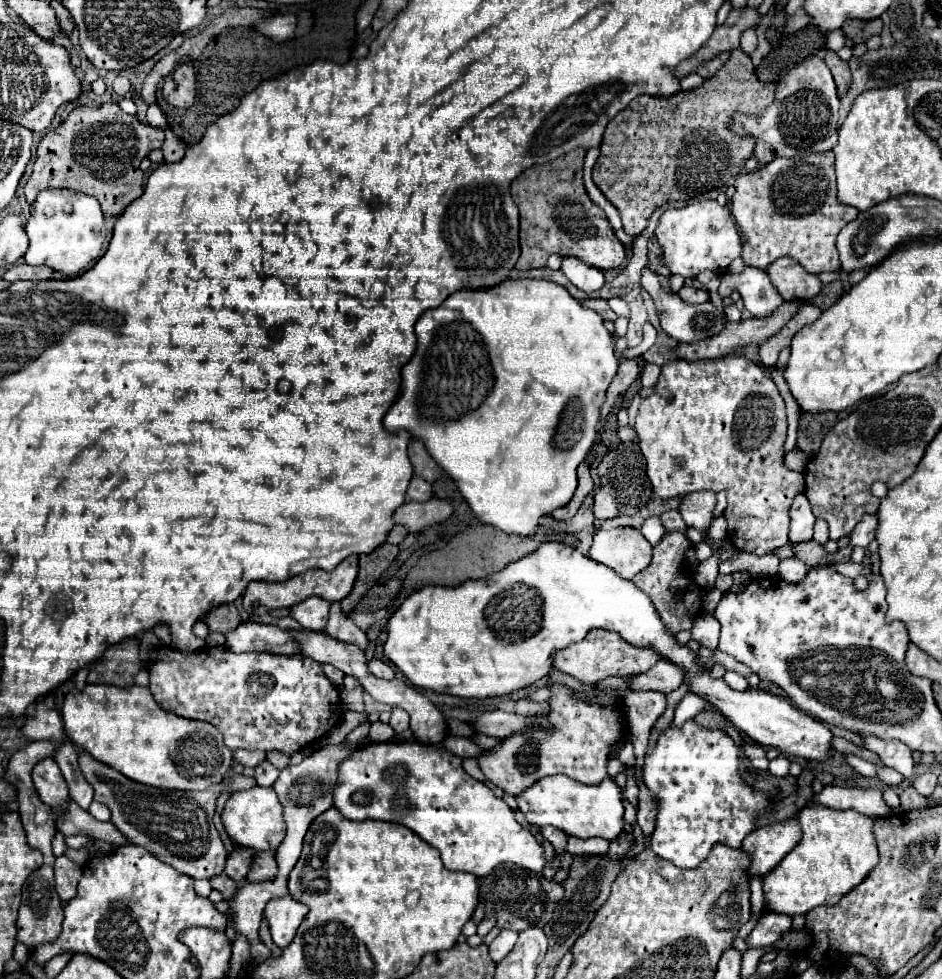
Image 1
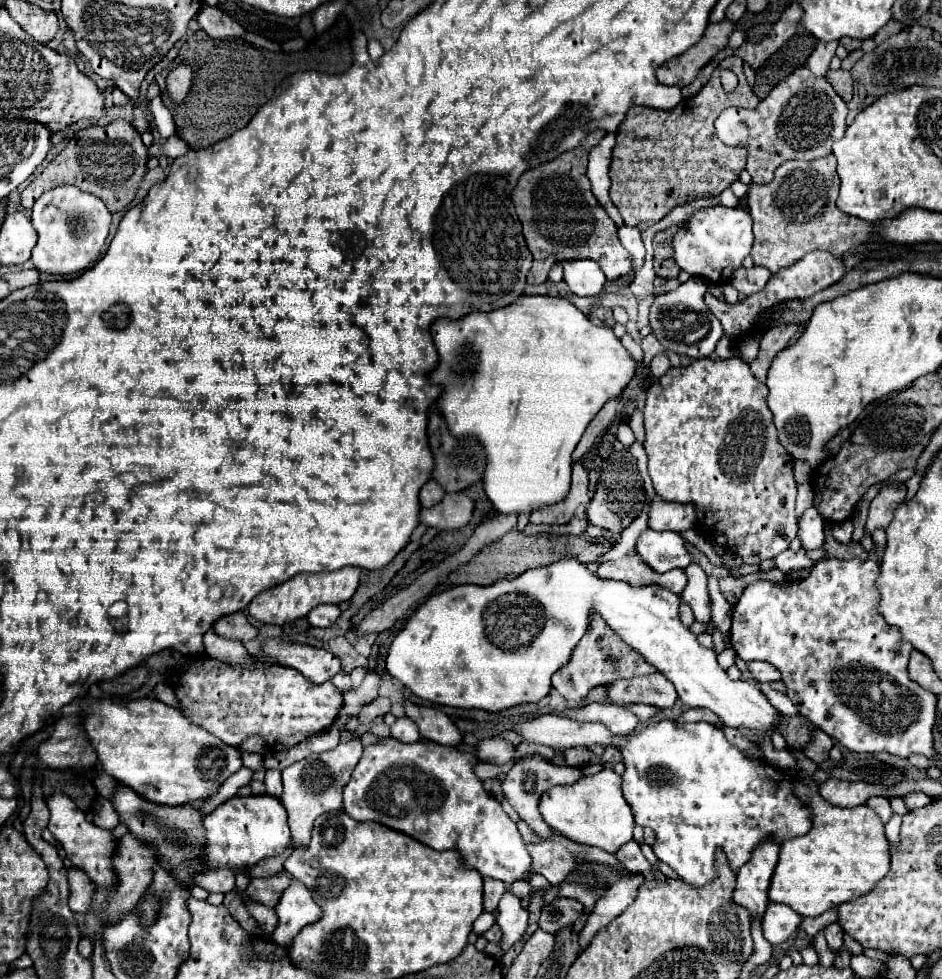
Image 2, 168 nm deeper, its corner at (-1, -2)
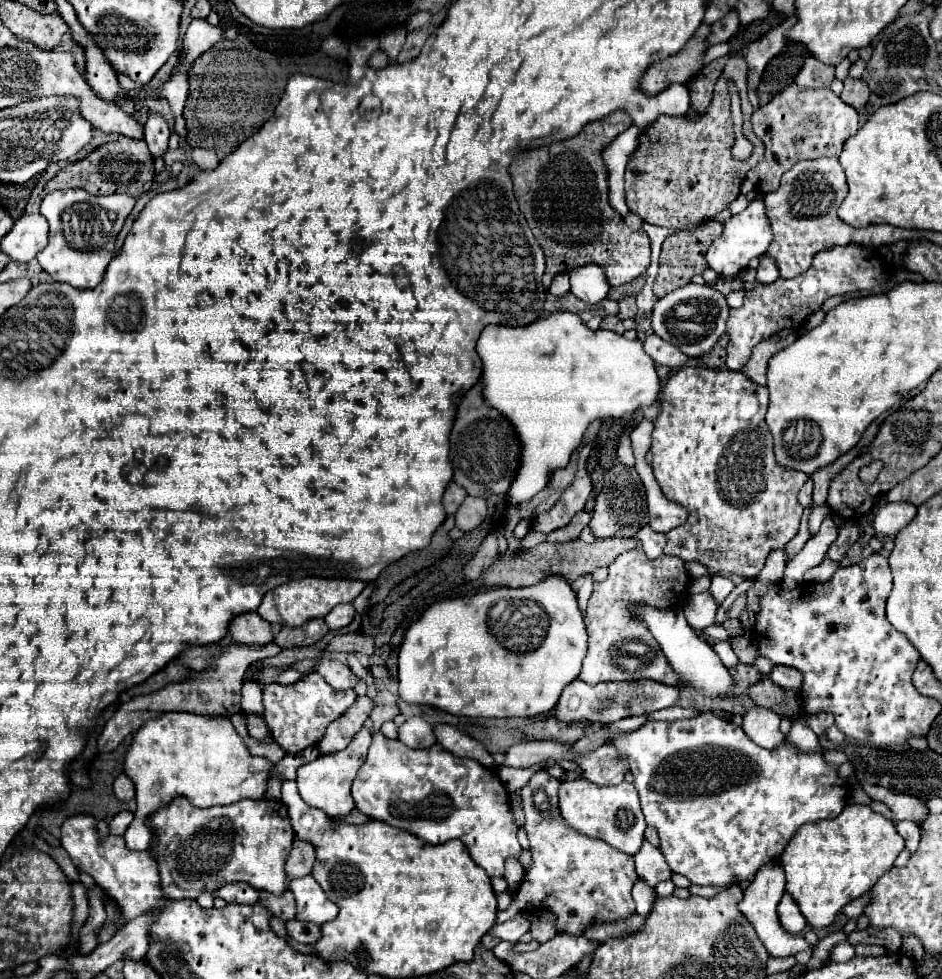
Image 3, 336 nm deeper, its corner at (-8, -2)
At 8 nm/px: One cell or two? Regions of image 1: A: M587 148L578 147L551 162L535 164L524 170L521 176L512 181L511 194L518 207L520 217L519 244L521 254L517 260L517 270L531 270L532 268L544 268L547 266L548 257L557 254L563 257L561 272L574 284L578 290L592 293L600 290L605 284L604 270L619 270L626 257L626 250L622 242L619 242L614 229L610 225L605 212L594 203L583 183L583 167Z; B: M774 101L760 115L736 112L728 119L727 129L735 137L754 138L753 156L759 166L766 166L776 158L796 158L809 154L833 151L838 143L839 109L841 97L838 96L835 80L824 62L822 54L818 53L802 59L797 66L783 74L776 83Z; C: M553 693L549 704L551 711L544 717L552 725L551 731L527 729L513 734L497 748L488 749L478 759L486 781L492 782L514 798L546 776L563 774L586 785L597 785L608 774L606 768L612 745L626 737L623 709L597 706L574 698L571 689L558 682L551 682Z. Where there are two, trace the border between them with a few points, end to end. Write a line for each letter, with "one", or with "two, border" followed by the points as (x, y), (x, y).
A: two, border (563, 257), (577, 257), (586, 264), (598, 267), (603, 271)
B: one
C: one

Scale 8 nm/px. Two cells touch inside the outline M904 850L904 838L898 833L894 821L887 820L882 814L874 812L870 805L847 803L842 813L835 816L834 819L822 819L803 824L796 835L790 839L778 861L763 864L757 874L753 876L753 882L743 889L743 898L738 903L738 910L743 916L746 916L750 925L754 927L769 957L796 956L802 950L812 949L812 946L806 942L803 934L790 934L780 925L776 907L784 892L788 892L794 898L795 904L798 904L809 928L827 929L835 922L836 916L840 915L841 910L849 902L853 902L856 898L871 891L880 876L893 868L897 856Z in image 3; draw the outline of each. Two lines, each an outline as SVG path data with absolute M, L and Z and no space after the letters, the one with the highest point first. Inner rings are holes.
M847 803L842 813L834 819L803 824L790 839L777 864L784 871L785 892L794 898L809 928L818 930L827 929L849 902L871 891L880 876L893 868L897 856L904 850L904 838L898 833L894 821L887 820L882 814L874 812L870 805Z
M777 861L763 864L757 874L753 876L753 882L743 889L743 898L738 903L738 910L746 916L750 925L754 927L758 938L766 948L769 957L784 958L796 956L802 950L810 950L812 946L806 942L803 934L790 934L780 925L776 907L785 892L785 876Z

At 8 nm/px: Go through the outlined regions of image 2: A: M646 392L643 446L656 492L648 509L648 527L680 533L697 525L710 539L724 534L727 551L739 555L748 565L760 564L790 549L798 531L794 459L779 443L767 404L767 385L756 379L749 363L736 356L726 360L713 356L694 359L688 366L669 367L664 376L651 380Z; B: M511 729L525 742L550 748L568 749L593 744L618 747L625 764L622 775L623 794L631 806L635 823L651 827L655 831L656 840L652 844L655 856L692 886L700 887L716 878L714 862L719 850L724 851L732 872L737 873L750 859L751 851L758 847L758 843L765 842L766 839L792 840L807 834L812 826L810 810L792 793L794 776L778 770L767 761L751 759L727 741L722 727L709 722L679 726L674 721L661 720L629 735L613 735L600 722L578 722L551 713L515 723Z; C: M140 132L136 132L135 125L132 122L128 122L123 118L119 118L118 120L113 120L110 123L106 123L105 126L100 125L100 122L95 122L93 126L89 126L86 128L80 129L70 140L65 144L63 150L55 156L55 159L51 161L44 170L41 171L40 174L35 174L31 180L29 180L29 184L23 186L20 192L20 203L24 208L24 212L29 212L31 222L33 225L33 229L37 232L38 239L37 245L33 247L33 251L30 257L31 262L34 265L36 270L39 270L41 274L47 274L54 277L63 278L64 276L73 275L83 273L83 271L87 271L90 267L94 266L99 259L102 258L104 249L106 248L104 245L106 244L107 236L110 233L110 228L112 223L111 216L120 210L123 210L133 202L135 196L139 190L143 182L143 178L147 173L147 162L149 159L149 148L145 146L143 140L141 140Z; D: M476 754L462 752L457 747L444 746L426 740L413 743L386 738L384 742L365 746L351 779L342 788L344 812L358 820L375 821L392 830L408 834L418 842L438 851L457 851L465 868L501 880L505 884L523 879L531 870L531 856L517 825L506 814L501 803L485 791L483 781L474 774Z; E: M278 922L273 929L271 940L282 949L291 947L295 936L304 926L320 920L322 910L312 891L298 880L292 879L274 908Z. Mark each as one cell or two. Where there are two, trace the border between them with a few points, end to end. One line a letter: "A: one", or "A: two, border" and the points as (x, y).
A: two, border (656, 495), (667, 501), (690, 502), (696, 508), (696, 524)
B: one
C: two, border (30, 212), (33, 203), (47, 189), (69, 184), (96, 195), (111, 215)
D: one
E: one

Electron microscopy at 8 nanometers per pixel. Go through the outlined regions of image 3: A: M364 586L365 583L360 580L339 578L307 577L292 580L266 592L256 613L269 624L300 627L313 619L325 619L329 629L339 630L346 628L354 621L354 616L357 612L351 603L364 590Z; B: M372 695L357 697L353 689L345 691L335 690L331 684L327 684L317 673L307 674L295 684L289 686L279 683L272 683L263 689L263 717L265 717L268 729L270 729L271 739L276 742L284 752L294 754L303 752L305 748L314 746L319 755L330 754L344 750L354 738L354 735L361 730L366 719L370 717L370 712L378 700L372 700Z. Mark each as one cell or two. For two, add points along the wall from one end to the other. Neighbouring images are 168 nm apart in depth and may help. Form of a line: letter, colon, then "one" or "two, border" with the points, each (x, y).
A: two, border (350, 603), (337, 604), (325, 618)
B: two, border (357, 697), (348, 709), (325, 728), (316, 746)

